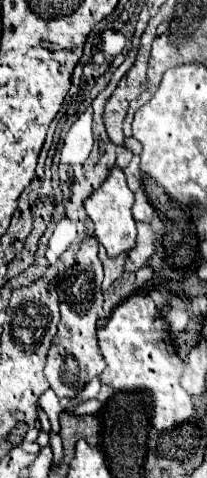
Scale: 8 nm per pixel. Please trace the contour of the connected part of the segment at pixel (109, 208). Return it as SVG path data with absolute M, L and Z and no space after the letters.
M111 167L103 185L85 199L85 211L95 223L95 237L107 249L109 257L127 253L135 245L135 219L131 207L133 207L133 193L129 191L125 183L125 175L119 167Z

